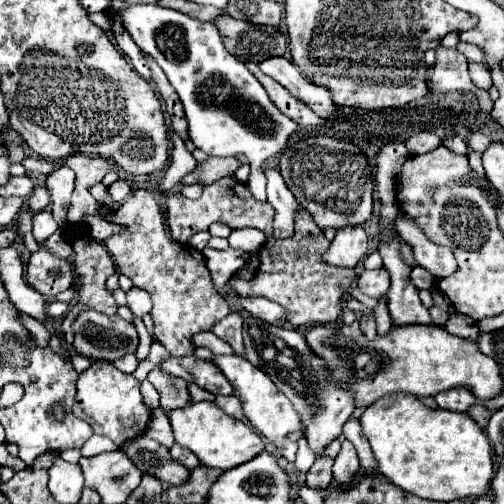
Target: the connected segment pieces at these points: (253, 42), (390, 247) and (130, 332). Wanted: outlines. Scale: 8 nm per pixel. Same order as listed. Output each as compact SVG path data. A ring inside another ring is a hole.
M228 13L214 19L214 25L222 35L226 51L242 63L260 63L268 57L286 53L286 37L278 29L238 21L232 19Z
M394 229L380 231L378 253L390 273L390 289L386 293L392 325L430 325L428 309L418 299L418 289L410 283L412 267L402 259L400 241Z
M96 309L82 311L74 325L74 351L94 361L114 361L138 347L138 333L122 317L102 315Z

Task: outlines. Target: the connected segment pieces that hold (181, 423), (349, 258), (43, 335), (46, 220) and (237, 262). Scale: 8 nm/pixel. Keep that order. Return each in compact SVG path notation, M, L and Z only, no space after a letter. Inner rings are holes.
M200 401L170 411L170 423L174 429L176 443L180 447L190 449L206 467L218 467L222 471L228 471L232 467L238 467L240 463L254 459L254 455L258 455L264 449L262 437L252 427L226 415L212 401Z
M364 225L342 227L330 243L326 263L338 267L356 267L356 263L366 255L366 247L368 235L364 231Z
M18 311L18 319L20 319L20 323L30 331L30 339L36 343L36 347L46 347L46 345L48 345L50 333L46 331L46 327L44 327L40 321L36 321L36 319L32 319L30 315L20 313L20 311Z
M44 209L44 211L40 211L40 213L34 213L34 217L32 217L32 225L34 225L34 237L40 241L44 241L44 239L48 239L54 231L58 231L60 229L60 225L54 221L54 217L52 217L52 213L48 211L48 209Z
M206 247L202 251L206 255L206 265L212 273L212 281L214 281L214 289L218 295L226 297L226 285L230 281L230 277L252 257L250 253L238 251L238 249L226 249L226 251L216 251Z

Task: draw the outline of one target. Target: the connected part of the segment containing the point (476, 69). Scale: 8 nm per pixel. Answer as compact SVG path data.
M470 63L470 65L468 65L468 71L470 71L470 79L472 79L472 83L474 83L478 89L490 89L492 79L490 79L490 71L488 71L488 67L478 65L478 63Z

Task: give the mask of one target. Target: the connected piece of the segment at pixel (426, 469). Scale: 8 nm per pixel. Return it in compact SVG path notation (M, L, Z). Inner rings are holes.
M386 395L364 411L360 423L364 435L372 445L380 473L400 489L406 489L408 493L430 501L454 501L468 497L474 499L490 491L490 483L494 477L492 445L484 429L478 427L478 423L468 413L430 409L412 395Z

